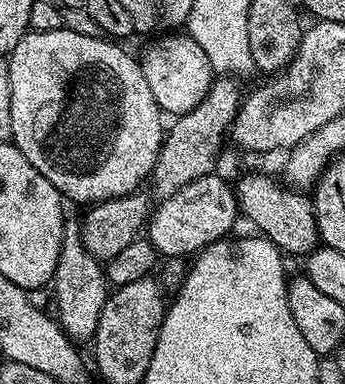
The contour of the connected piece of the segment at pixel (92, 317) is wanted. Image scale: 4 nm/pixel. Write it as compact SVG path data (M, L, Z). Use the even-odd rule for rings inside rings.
M68 219L64 222L62 247L50 282L50 289L56 292L54 316L64 328L65 335L72 338L73 342L88 343L96 336L98 319L102 319L102 307L106 307L110 286L105 266L94 255L90 255L90 251L86 251L80 234L81 226L79 220Z

